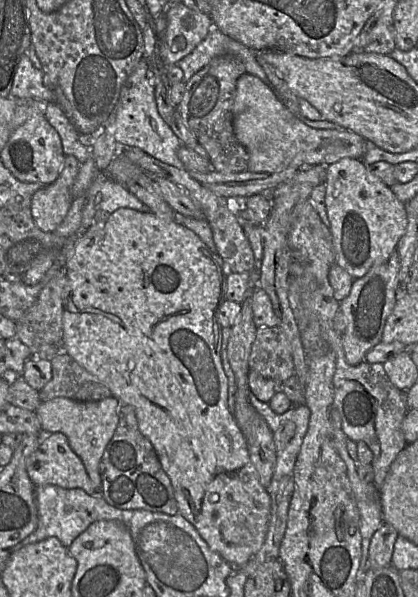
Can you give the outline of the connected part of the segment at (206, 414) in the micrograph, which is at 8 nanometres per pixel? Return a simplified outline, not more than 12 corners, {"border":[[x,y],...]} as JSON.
{"border":[[119,208],[67,260],[63,352],[134,407],[243,566],[271,498],[228,407],[220,255]]}

